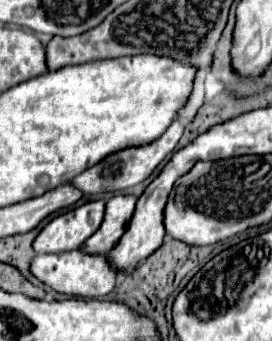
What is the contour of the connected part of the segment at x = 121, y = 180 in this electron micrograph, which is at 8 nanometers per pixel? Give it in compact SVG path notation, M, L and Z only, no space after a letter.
M174 120L172 126L164 132L164 136L160 136L156 142L150 142L148 146L140 146L140 148L132 148L132 150L124 150L124 152L116 152L116 154L110 154L108 158L104 158L104 162L84 170L82 174L78 174L70 184L76 186L84 196L90 196L90 194L104 194L104 192L118 192L118 190L124 190L124 188L130 188L130 186L136 186L140 184L142 180L146 180L154 168L168 156L174 152L180 136L184 132L184 126Z

